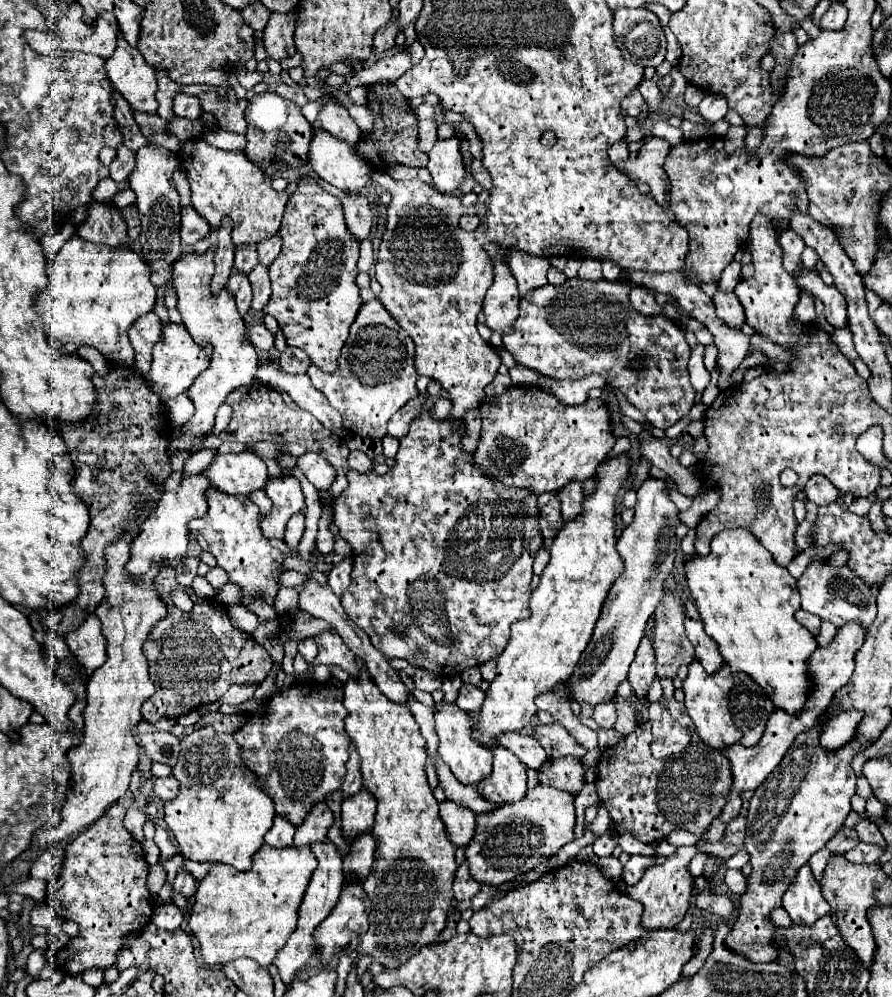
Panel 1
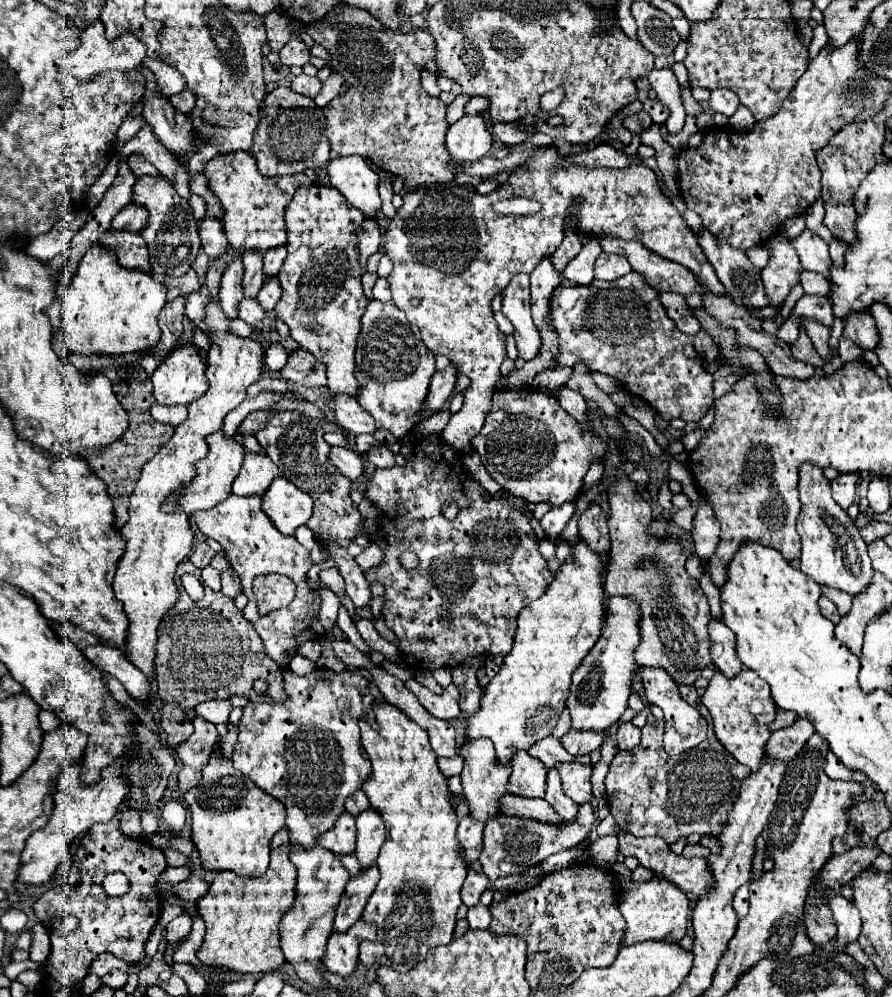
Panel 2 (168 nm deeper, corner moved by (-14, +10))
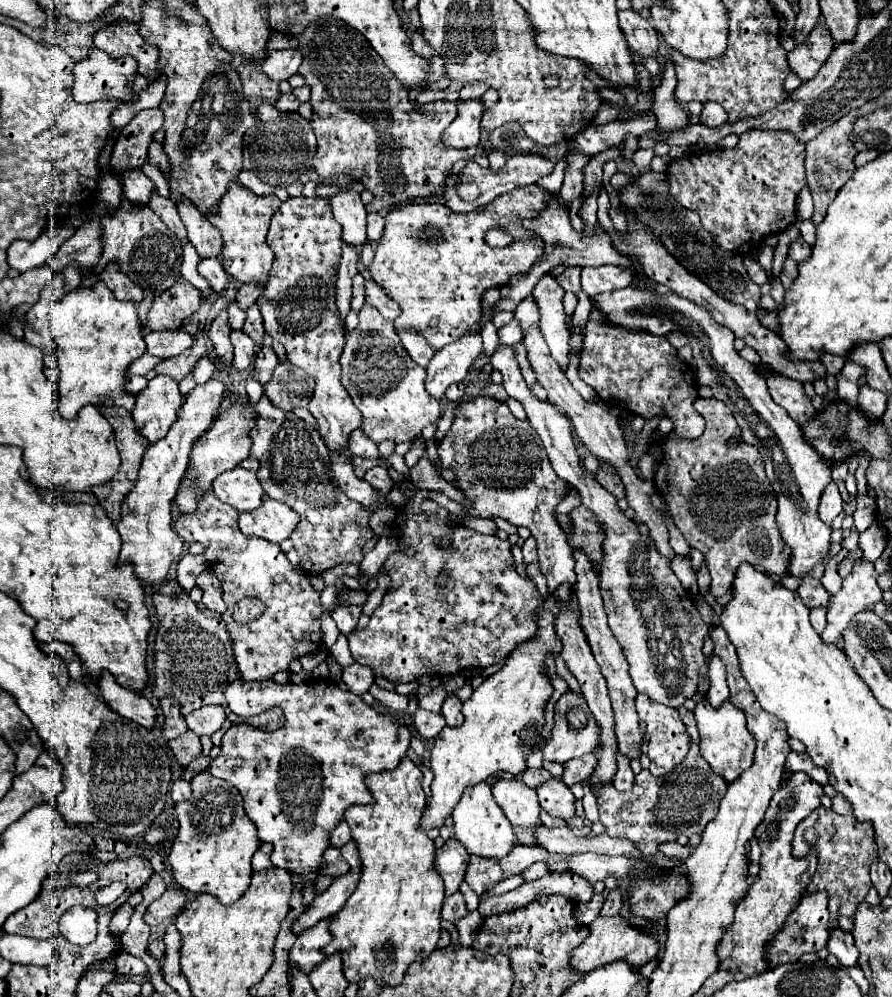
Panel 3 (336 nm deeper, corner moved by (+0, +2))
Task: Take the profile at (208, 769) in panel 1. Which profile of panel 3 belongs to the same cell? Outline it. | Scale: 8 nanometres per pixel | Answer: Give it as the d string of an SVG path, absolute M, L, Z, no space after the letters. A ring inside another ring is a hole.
M199 772L191 780L193 796L181 802L177 810L179 832L173 840L169 864L177 884L195 894L211 894L221 904L233 904L251 880L251 856L259 848L255 824L243 810L243 798L225 780L215 780L209 772Z

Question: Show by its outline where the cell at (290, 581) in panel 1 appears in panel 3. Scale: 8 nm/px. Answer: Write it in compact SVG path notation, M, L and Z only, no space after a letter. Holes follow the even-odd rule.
M339 636L337 642L335 642L331 648L327 648L327 654L329 654L333 660L337 660L337 664L339 664L341 668L353 664L353 656L349 656L349 646L347 646L347 638L345 638L345 636Z

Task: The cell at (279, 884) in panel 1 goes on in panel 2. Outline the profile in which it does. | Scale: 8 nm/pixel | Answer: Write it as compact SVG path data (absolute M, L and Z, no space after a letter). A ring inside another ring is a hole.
M295 846L271 850L271 864L259 878L243 878L235 872L217 872L209 892L197 902L207 934L197 956L203 964L235 972L269 972L285 964L279 922L295 902L295 868L289 854Z

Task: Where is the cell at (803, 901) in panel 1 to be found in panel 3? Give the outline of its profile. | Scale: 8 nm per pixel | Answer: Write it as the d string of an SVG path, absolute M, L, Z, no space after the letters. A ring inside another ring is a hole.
M841 928L831 932L831 938L827 942L827 948L831 954L835 954L841 962L841 966L845 968L853 968L857 966L859 960L859 950L855 946L855 940L851 936L851 932L843 932Z

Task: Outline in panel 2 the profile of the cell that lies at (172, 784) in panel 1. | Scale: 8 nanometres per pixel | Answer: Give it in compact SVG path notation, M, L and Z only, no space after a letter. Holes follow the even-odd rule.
M181 768L179 772L179 790L181 792L187 792L189 788L193 788L197 782L201 780L201 772L199 770L193 770L193 768Z

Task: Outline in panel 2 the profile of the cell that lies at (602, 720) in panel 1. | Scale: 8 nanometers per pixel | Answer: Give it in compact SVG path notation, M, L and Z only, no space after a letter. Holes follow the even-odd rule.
M629 720L629 722L621 722L619 730L617 730L617 746L621 750L631 750L639 744L641 740L641 730Z

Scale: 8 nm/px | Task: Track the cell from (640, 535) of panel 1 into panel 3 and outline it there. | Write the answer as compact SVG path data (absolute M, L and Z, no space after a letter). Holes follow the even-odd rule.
M569 690L555 704L555 722L547 746L543 748L543 760L565 764L571 758L579 758L587 752L593 752L593 748L597 748L597 724L593 724L593 716L583 696Z

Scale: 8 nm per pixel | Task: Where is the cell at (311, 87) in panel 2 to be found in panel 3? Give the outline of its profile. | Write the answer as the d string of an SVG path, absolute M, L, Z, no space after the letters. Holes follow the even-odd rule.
M281 94L281 98L275 102L275 106L277 106L281 112L297 112L299 100L297 100L293 94Z

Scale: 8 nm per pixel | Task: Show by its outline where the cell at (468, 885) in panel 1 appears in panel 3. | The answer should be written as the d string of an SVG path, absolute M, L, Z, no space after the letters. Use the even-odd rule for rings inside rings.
M455 892L453 896L447 896L447 898L445 898L443 910L441 910L441 918L443 918L445 922L455 924L455 922L461 920L465 914L467 914L467 908L465 908L465 900L463 900L463 894L461 894L461 892Z

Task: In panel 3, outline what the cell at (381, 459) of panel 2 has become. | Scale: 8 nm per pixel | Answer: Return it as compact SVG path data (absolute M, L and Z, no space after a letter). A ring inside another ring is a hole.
M375 466L375 468L367 470L365 480L367 480L373 488L377 488L383 496L387 496L387 494L391 492L391 488L395 486L395 482L391 480L391 476L387 474L387 468L383 468L383 466Z

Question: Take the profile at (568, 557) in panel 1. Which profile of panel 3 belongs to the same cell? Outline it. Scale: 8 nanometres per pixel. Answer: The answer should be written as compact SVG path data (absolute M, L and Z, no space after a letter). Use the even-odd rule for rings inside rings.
M559 588L555 594L549 594L547 602L537 610L537 636L519 644L505 666L485 678L483 684L475 688L473 696L463 702L465 722L455 728L445 726L435 738L429 758L435 778L431 782L429 804L419 822L421 830L441 828L461 800L465 788L475 786L497 772L521 774L527 768L525 754L537 744L545 724L545 704L553 694L553 686L549 684L549 678L541 674L541 668L547 656L557 656L561 650L561 642L553 632L553 616L569 596L569 588ZM555 598L561 598L561 602L555 602Z

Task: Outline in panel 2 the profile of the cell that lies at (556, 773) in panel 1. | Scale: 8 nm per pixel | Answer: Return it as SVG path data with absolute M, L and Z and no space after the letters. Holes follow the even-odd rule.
M561 762L557 764L559 776L563 780L563 792L577 804L591 800L591 766L581 762Z

